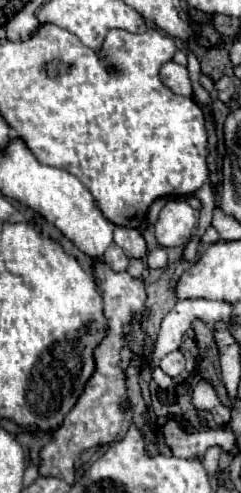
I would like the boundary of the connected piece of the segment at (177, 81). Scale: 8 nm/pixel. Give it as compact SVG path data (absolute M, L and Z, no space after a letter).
M169 60L169 62L165 62L161 66L159 78L175 94L181 94L181 96L187 96L187 98L195 98L193 96L193 86L191 86L191 80L189 80L189 74L187 74L185 66L179 66L173 60Z

